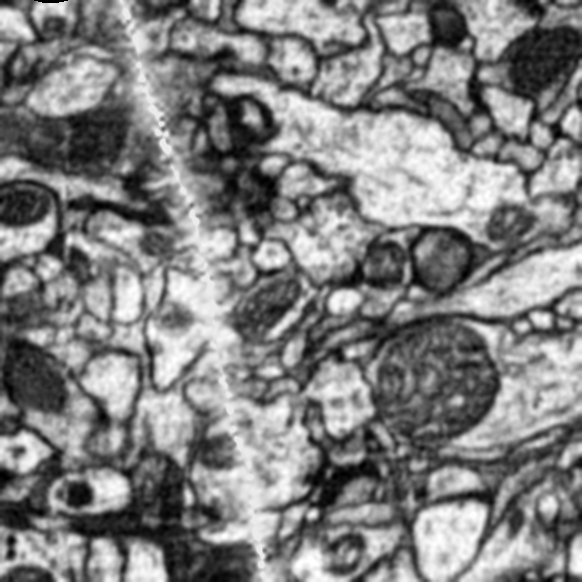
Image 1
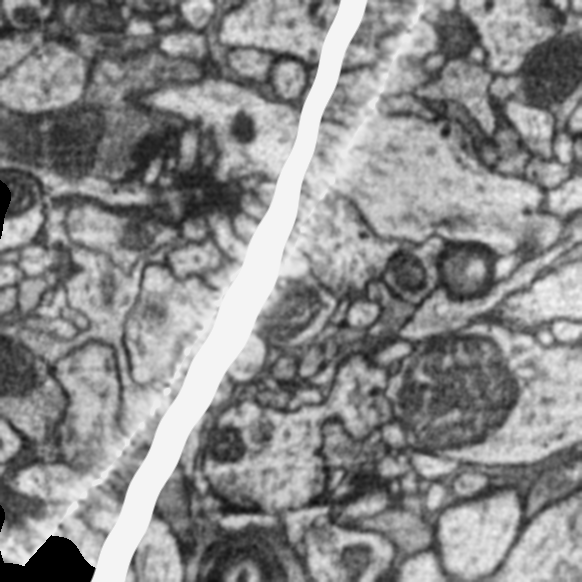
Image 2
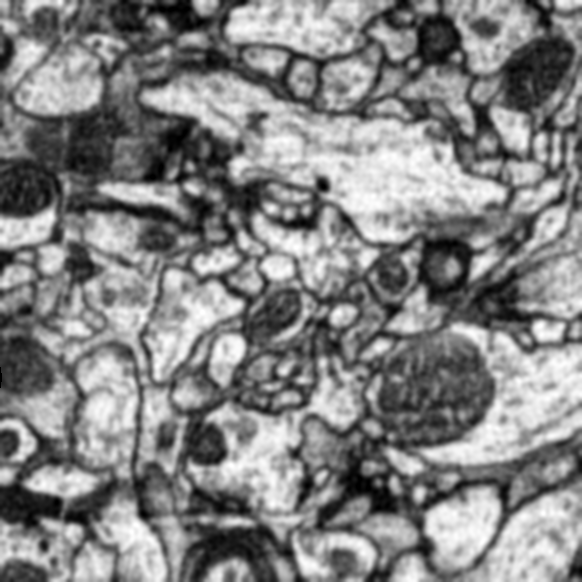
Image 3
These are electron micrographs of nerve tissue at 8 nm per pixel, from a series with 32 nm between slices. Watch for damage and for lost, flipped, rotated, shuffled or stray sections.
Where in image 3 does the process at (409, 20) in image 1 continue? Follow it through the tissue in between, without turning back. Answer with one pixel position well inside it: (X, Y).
(400, 42)

